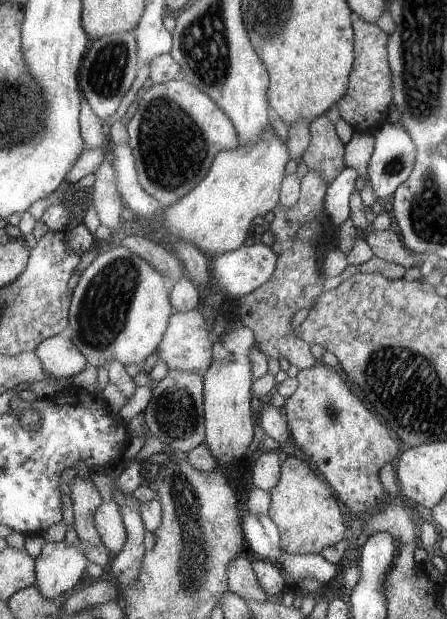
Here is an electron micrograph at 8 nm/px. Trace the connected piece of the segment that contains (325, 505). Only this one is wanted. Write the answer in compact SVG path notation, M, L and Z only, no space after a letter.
M287 456L282 462L282 477L279 484L272 488L272 505L269 516L280 530L282 547L291 554L319 554L341 540L347 539L349 528L339 499L334 498L334 488L315 467L305 460Z

